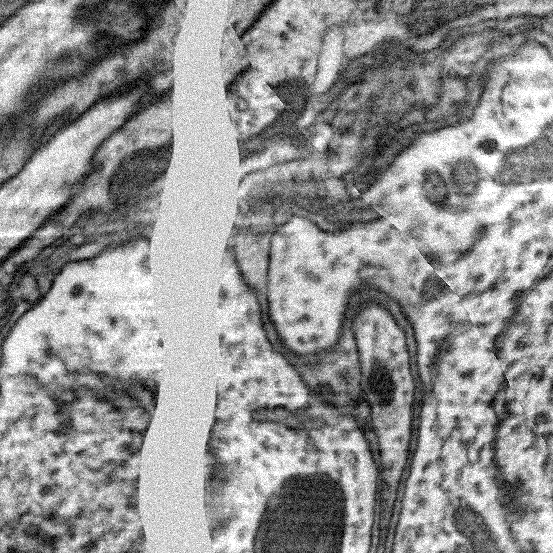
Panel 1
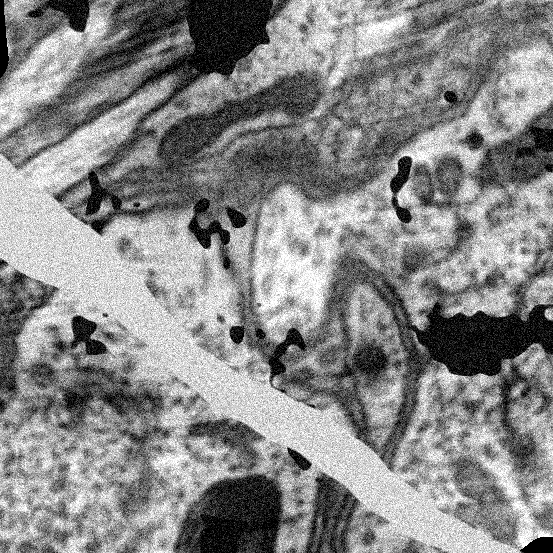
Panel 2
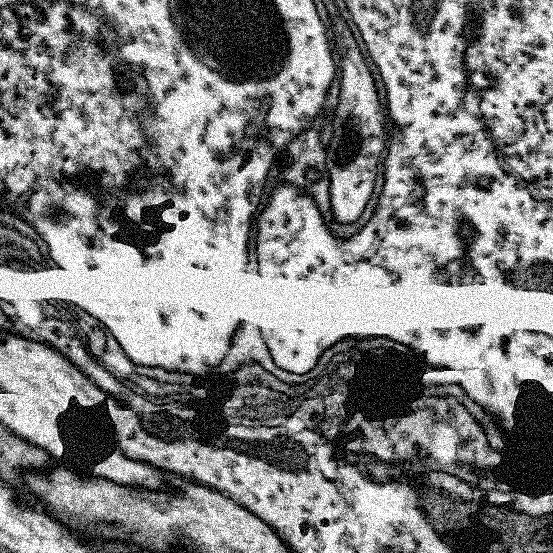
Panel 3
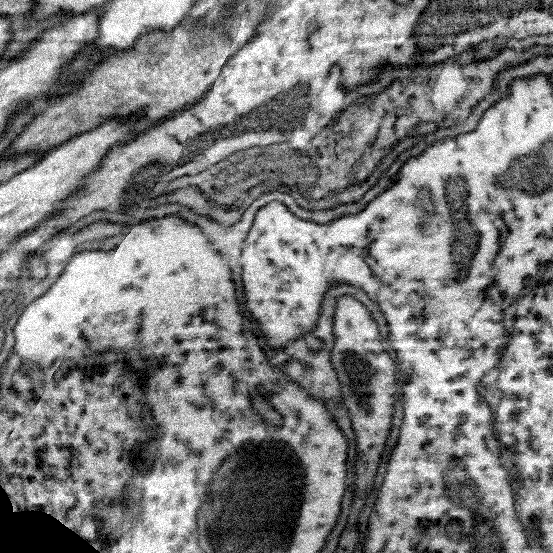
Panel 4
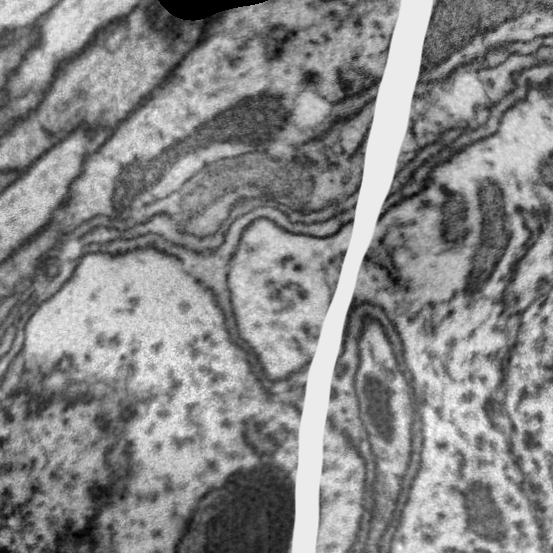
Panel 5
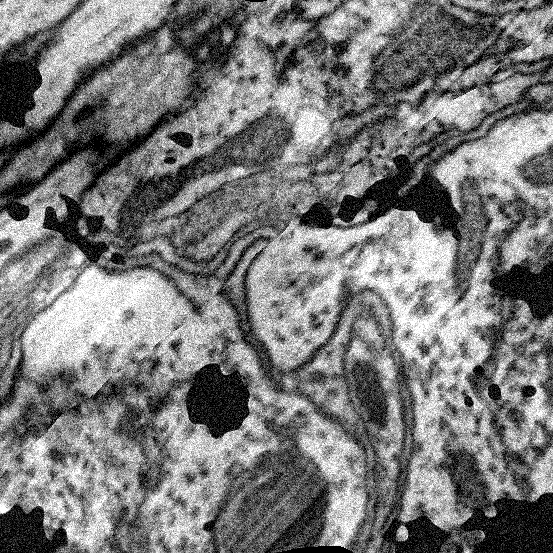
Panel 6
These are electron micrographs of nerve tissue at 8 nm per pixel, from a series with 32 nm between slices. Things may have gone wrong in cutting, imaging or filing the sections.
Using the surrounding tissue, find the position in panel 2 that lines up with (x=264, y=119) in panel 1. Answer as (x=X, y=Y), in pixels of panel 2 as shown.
(x=263, y=82)

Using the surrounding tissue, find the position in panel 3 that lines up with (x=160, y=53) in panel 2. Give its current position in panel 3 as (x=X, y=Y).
(x=154, y=511)

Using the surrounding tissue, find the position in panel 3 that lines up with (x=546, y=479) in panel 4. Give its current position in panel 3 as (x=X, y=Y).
(x=503, y=6)

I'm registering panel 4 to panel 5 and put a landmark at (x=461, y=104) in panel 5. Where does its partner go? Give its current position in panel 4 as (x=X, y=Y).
(x=445, y=100)

